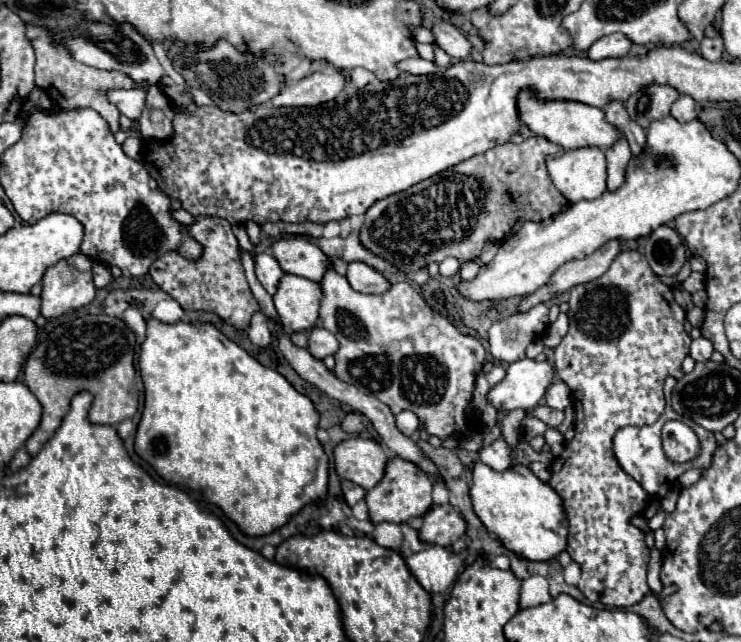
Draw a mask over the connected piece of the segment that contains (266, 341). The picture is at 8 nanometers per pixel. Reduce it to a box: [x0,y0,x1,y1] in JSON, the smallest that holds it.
[248,311,272,347]

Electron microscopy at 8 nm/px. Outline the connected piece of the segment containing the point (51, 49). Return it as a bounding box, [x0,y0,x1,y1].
[26,25,142,133]

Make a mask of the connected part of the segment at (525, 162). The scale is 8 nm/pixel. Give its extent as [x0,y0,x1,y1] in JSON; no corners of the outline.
[360,137,568,273]

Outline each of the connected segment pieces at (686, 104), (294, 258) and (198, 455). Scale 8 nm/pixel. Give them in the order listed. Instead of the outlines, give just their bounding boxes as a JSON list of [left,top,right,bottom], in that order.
[[672,95,698,123],[272,237,328,283],[136,319,328,537]]

